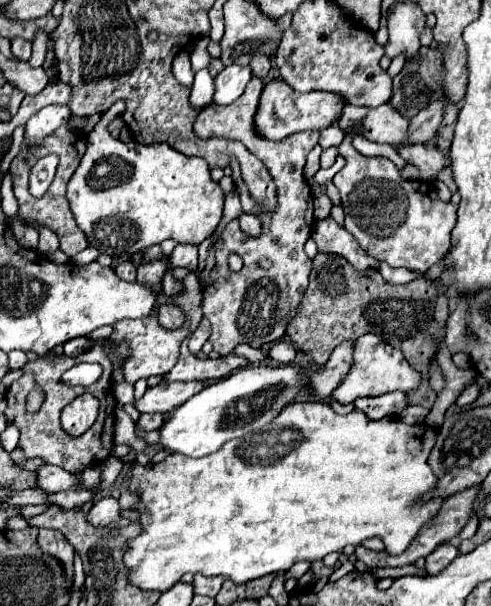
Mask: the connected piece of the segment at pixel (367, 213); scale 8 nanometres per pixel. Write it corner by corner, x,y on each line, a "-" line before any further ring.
349,138
343,140
339,146
339,154
347,160
345,168
335,174
333,184
337,186
343,206
345,206
345,228
355,236
355,240
361,244
361,248
371,254
379,262
387,262
393,268
407,268
411,272
425,272
433,264
437,264
443,254
447,254
451,246
451,230
455,226
455,210
457,206
451,202
443,202
437,196
437,190
433,184
423,180
403,180
397,166
383,156
369,158
359,154

